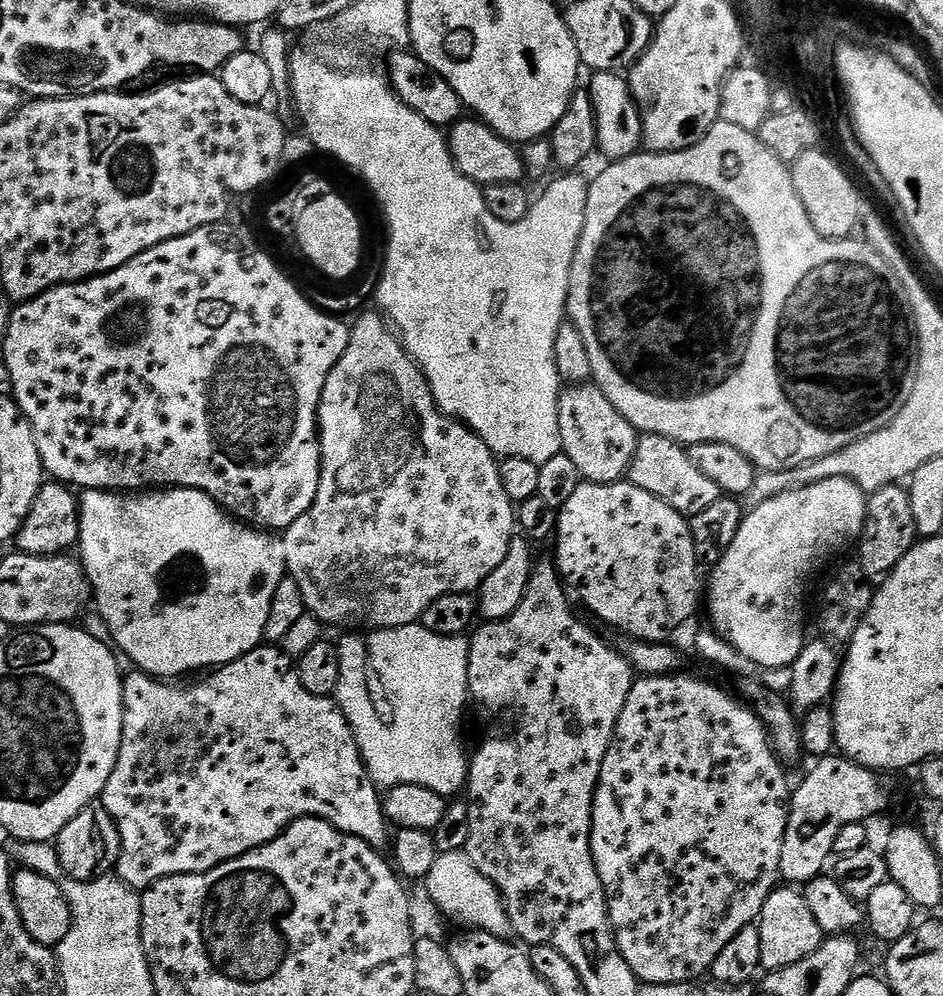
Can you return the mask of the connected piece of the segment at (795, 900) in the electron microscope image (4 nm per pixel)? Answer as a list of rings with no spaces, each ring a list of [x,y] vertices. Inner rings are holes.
[[[777,886],[766,898],[760,911],[758,921],[762,942],[762,958],[760,967],[765,973],[773,972],[786,966],[794,966],[794,962],[802,962],[818,950],[820,943],[826,938],[822,926],[814,919],[810,906],[806,906],[803,891],[792,886]]]

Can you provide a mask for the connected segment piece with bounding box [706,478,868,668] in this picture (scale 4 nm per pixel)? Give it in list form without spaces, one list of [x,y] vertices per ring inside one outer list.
[[[826,478],[826,482],[818,482],[810,486],[802,486],[798,490],[783,492],[766,502],[755,505],[745,515],[738,534],[734,534],[734,542],[730,542],[730,550],[726,550],[726,554],[722,554],[722,558],[711,569],[712,577],[709,580],[707,577],[706,608],[708,604],[708,612],[712,615],[711,627],[725,640],[729,640],[734,646],[734,650],[738,650],[738,654],[750,658],[750,662],[758,662],[758,666],[786,668],[792,665],[806,643],[806,635],[804,636],[804,599],[808,596],[808,583],[815,578],[816,572],[822,571],[843,548],[848,548],[851,544],[853,547],[859,541],[860,535],[864,533],[864,523],[867,517],[868,496],[850,478]]]

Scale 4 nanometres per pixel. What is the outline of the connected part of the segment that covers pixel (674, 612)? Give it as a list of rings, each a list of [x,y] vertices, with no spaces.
[[[582,482],[566,506],[558,509],[556,517],[556,557],[554,563],[561,581],[600,620],[625,632],[633,640],[665,643],[702,604],[702,565],[696,559],[691,523],[678,510],[666,506],[662,498],[646,494],[638,486],[619,484],[590,484]]]

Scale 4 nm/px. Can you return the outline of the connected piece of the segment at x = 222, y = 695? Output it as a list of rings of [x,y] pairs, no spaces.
[[[261,646],[254,649],[252,652],[247,652],[242,658],[238,658],[229,664],[222,664],[215,669],[205,680],[200,680],[197,684],[188,684],[185,688],[179,688],[179,683],[165,682],[163,679],[155,676],[149,676],[147,672],[133,670],[123,677],[124,689],[122,690],[122,702],[124,703],[124,729],[122,730],[122,746],[118,754],[118,762],[114,766],[114,770],[110,774],[110,778],[106,782],[102,793],[102,806],[110,814],[110,818],[118,826],[118,834],[120,835],[120,857],[116,863],[114,872],[119,876],[129,888],[133,890],[146,890],[151,884],[158,883],[162,878],[170,878],[171,876],[189,876],[190,874],[198,874],[199,872],[209,872],[214,870],[220,864],[225,864],[231,860],[236,860],[239,856],[244,856],[247,852],[252,852],[255,848],[260,848],[263,844],[270,843],[274,838],[278,838],[286,829],[289,828],[296,820],[302,820],[306,816],[317,816],[320,820],[325,820],[327,824],[332,824],[338,830],[342,830],[351,836],[360,836],[362,842],[366,842],[371,848],[384,850],[390,844],[390,825],[384,818],[384,806],[382,803],[381,793],[378,791],[375,784],[372,783],[368,776],[368,767],[364,765],[364,759],[360,753],[360,748],[356,745],[356,739],[352,733],[352,728],[348,725],[348,720],[344,717],[343,710],[339,704],[330,696],[315,696],[310,694],[310,690],[306,690],[306,686],[302,686],[300,681],[300,673],[297,665],[284,652],[279,652],[279,647],[276,646]]]

